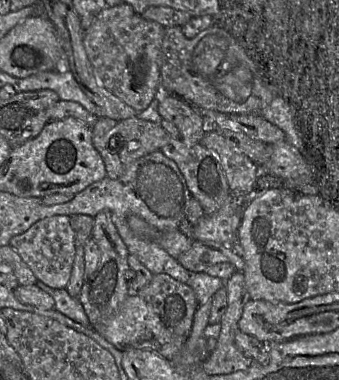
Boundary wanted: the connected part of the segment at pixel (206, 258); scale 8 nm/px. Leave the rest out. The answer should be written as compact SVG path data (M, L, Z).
M193 240L191 248L176 259L183 267L192 272L204 272L207 267L222 262L232 264L236 271L243 271L245 267L242 256L230 247L225 247L215 241Z

